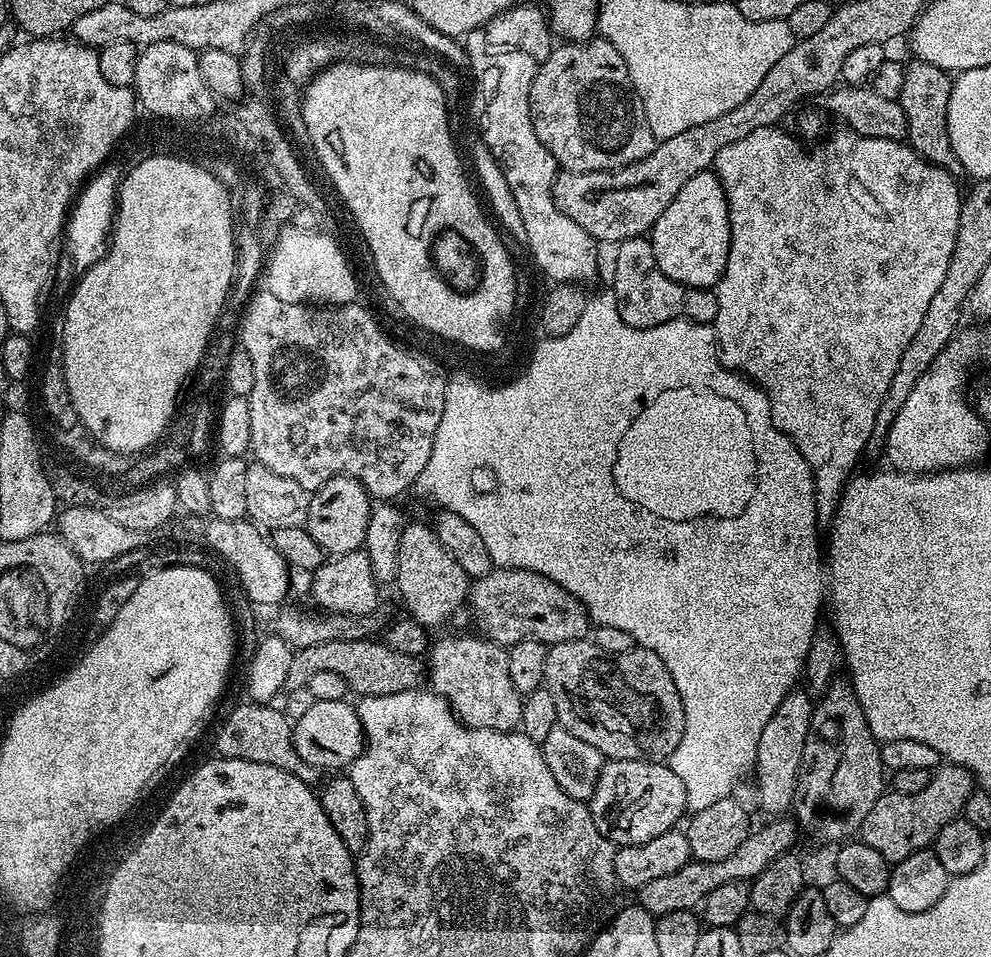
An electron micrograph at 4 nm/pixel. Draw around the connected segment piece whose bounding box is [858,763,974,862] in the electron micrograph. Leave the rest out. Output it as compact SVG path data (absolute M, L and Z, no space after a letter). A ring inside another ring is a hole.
M945 763L931 773L926 790L918 790L918 794L885 791L860 823L859 839L866 846L874 846L874 850L878 850L878 854L889 862L910 858L910 854L935 845L942 826L963 813L973 790L974 777L968 769L961 764Z

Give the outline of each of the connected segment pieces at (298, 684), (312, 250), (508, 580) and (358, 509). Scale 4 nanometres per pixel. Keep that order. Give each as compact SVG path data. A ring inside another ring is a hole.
M376 638L367 640L335 640L322 642L318 646L306 646L293 655L288 675L288 688L302 688L318 670L330 670L346 678L349 689L357 692L357 697L381 696L382 694L398 694L406 690L414 690L426 680L426 664L421 657L410 654L398 654L398 650L390 650L388 644Z
M288 226L275 237L266 256L266 291L282 302L309 306L339 306L350 304L352 282L357 273L348 265L342 249L327 231L311 232L308 228Z
M493 567L491 572L484 576L477 576L471 581L467 607L472 607L472 616L476 619L479 635L486 640L493 640L495 644L511 646L518 642L533 640L542 642L549 646L570 642L571 640L582 640L589 635L590 621L584 604L570 594L558 582L546 578L542 574L534 574L525 568L498 568Z
M335 476L311 493L303 527L329 557L345 556L363 549L373 507L368 491L357 480L349 476Z

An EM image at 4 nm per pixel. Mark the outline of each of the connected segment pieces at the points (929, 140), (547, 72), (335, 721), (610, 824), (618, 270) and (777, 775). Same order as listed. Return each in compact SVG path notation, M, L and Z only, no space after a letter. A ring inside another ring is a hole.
M913 59L912 65L904 68L904 81L900 91L899 104L906 114L907 143L925 160L941 166L953 159L947 136L947 100L950 98L953 77L938 66L920 59Z
M603 38L564 42L553 47L534 78L534 86L530 86L530 122L534 122L534 134L538 134L542 146L554 154L561 169L569 172L612 172L644 160L658 143L650 130L650 122L646 122L642 102L632 88L622 54Z
M347 699L334 702L316 700L302 718L292 724L292 741L298 758L310 766L321 770L344 770L353 764L364 749L364 727L358 718L355 707Z
M608 760L601 768L592 789L592 799L587 801L588 811L594 818L594 826L613 845L641 844L650 842L650 838L658 838L658 834L666 834L677 827L680 815L685 815L686 788L682 786L682 778L670 770L667 763L654 760Z
M635 236L615 245L610 291L616 300L618 314L626 326L653 328L671 320L692 320L696 324L712 324L718 314L718 298L711 288L691 288L666 278L654 258L651 239Z
M793 690L774 710L770 722L758 738L758 750L754 754L754 773L756 772L756 796L760 799L760 808L768 814L784 814L791 809L798 766L802 766L802 749L806 747L806 734L812 721L813 697L807 691Z

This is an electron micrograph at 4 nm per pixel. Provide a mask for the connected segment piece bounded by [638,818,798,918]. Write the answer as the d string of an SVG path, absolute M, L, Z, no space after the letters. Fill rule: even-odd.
M772 818L765 828L749 831L746 842L730 854L730 858L722 858L722 862L689 862L682 866L682 870L674 870L674 874L666 874L666 878L654 878L654 882L646 882L638 890L639 907L645 908L652 913L653 917L659 918L670 912L691 912L699 909L704 900L712 890L718 888L723 883L734 882L735 880L747 880L749 882L756 879L774 858L778 858L782 853L789 851L796 840L798 828L791 819Z

